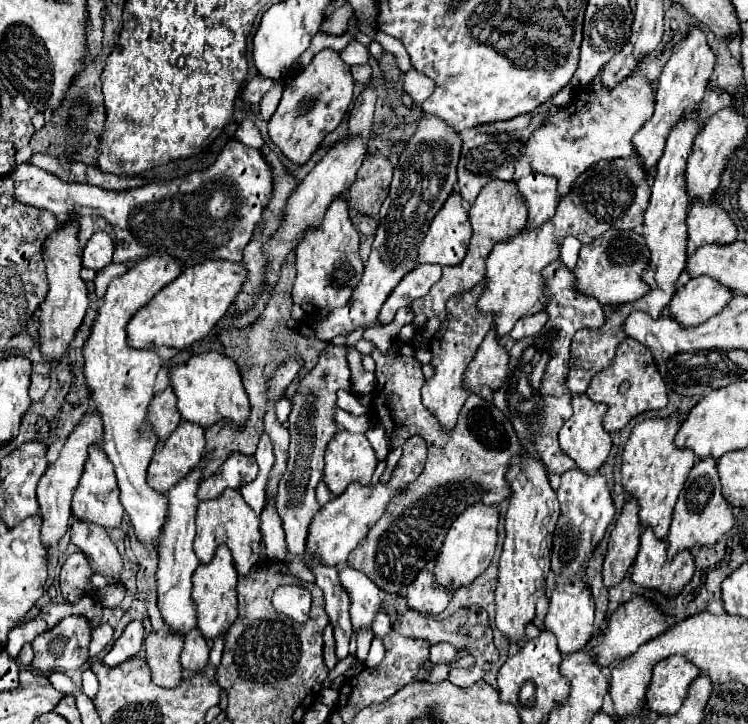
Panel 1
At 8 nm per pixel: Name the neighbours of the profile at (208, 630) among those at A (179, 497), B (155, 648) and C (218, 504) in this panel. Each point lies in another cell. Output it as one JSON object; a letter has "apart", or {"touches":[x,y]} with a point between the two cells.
{"A":{"touches":[191,596]},"B":"apart","C":{"touches":[231,557]}}

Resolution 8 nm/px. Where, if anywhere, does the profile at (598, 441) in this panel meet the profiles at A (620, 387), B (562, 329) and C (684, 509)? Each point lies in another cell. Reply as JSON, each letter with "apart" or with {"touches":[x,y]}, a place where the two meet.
{"A":{"touches":[605,411]},"B":{"touches":[559,430]},"C":"apart"}

